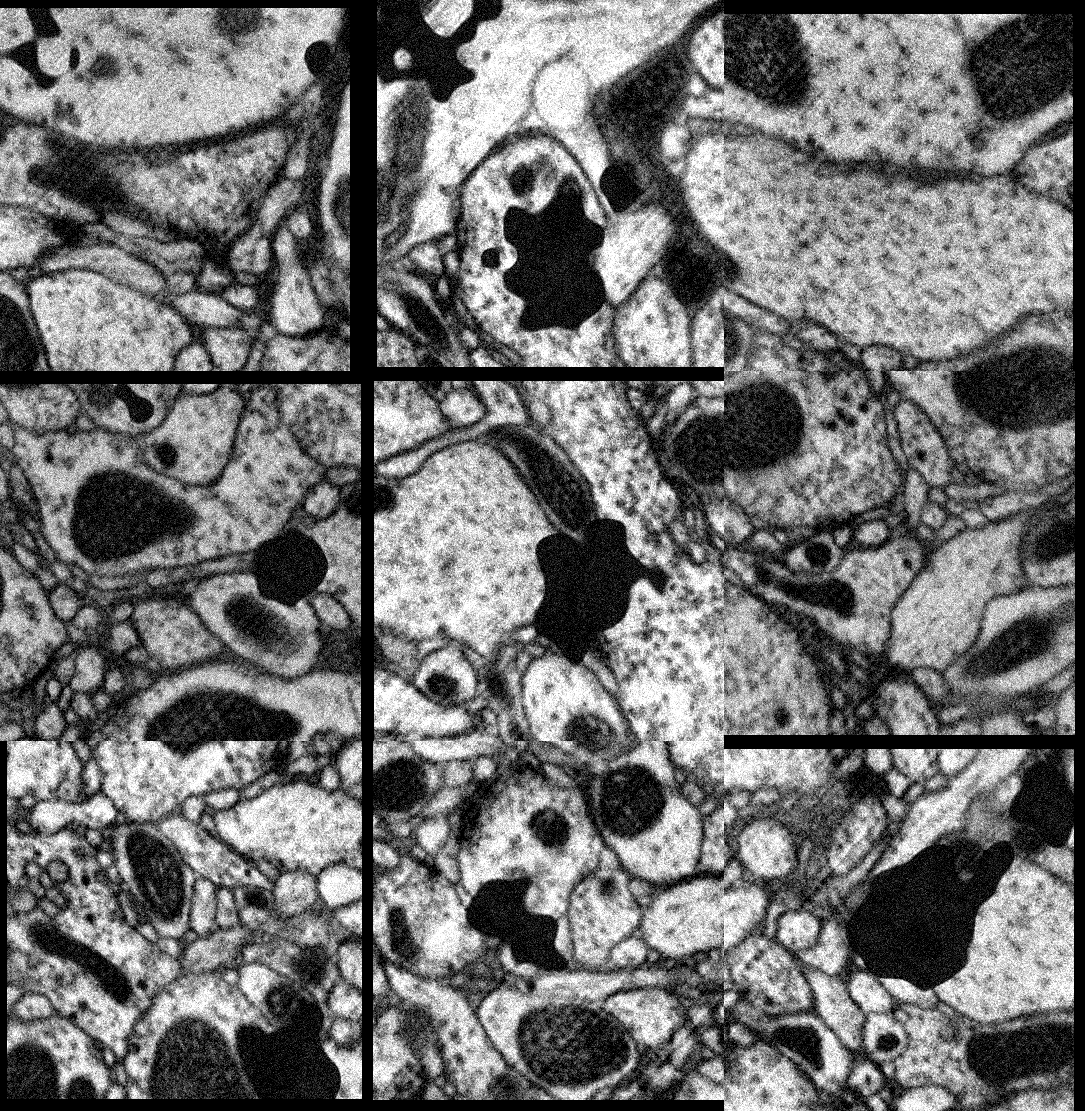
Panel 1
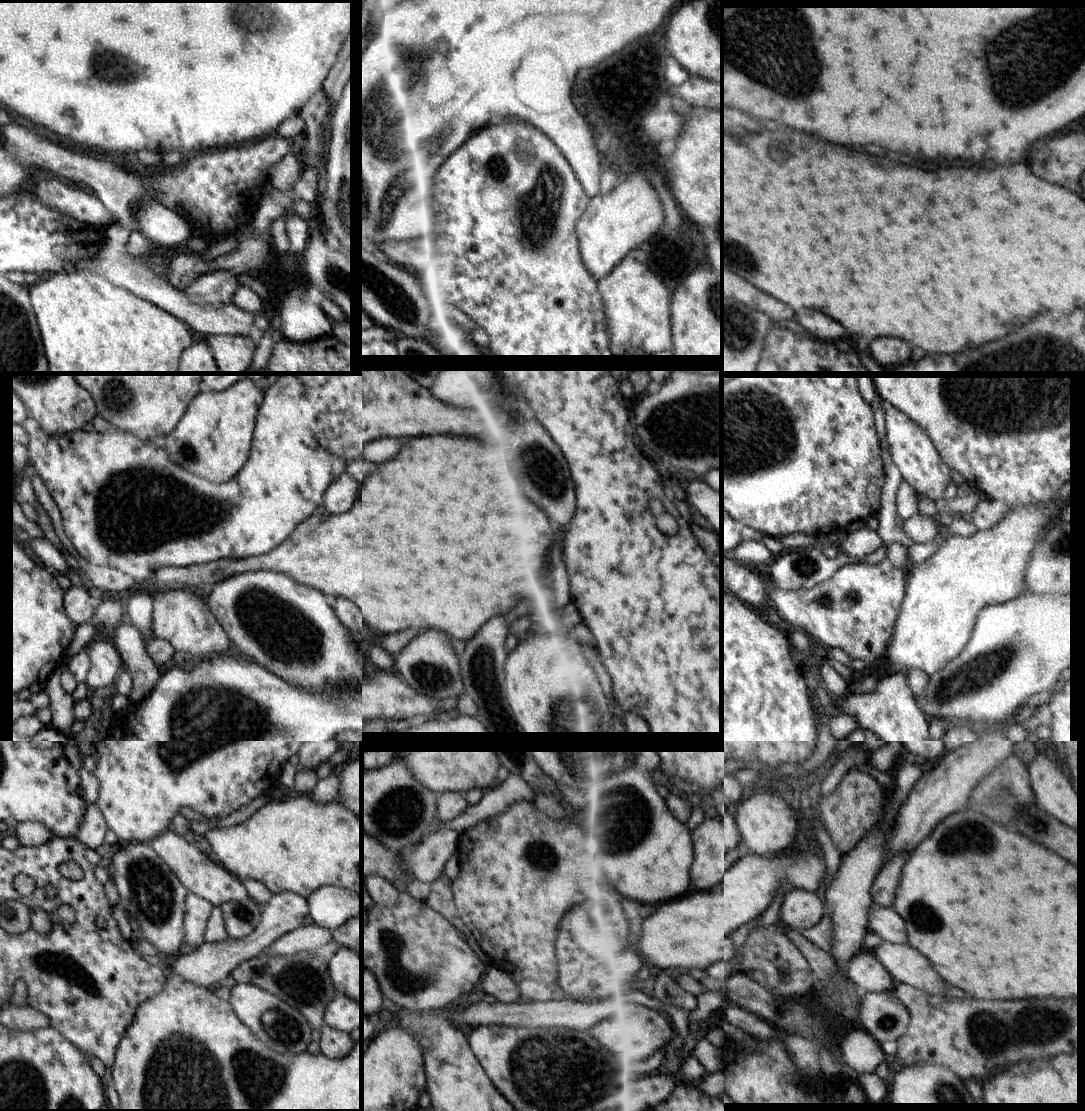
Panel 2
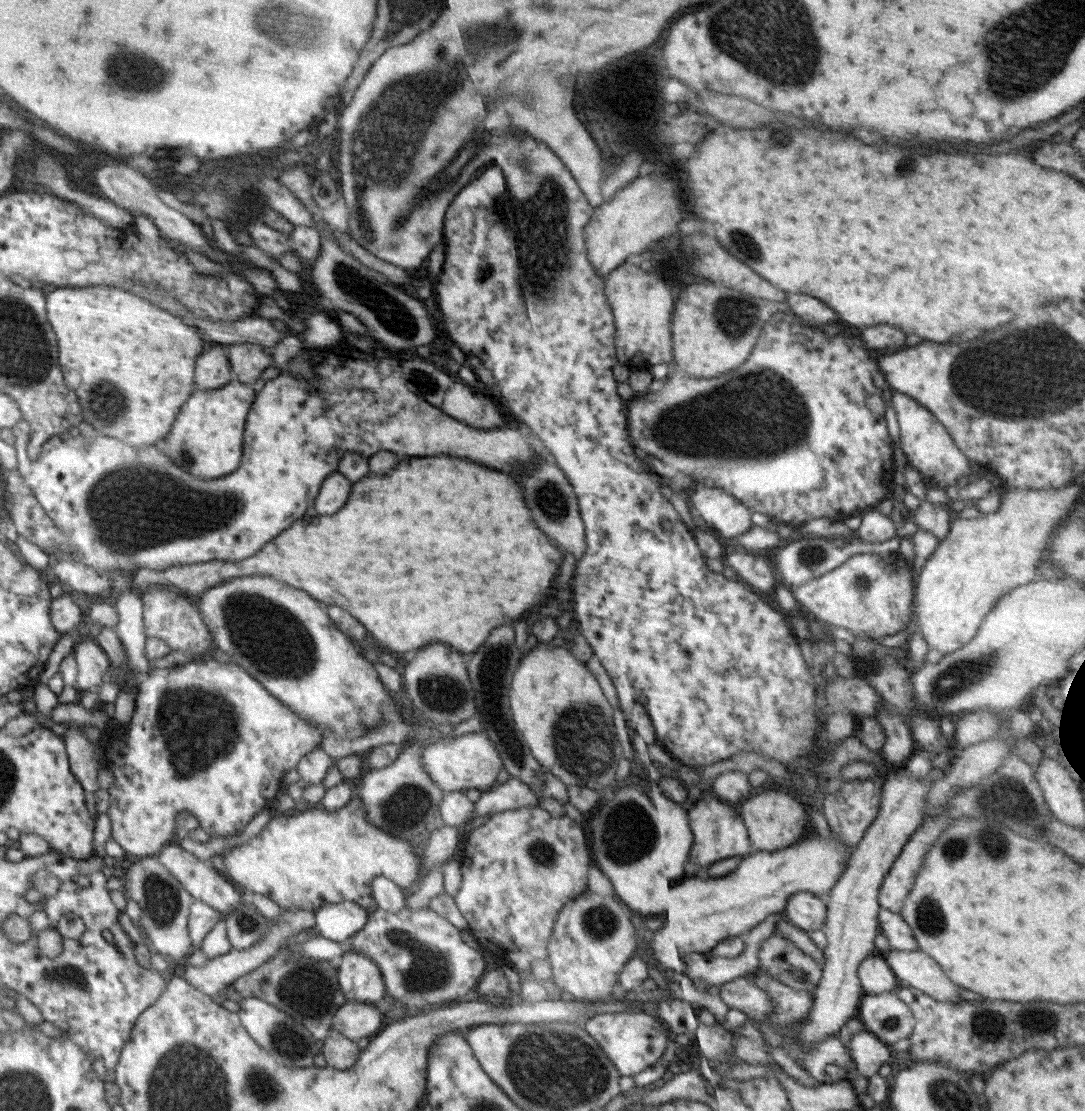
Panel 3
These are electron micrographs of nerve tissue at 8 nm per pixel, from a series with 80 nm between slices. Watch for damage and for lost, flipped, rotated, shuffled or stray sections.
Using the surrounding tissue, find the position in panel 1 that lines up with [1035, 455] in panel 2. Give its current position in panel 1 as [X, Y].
[1042, 447]

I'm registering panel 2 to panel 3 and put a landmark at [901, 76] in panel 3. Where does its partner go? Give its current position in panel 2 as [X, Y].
[903, 91]

